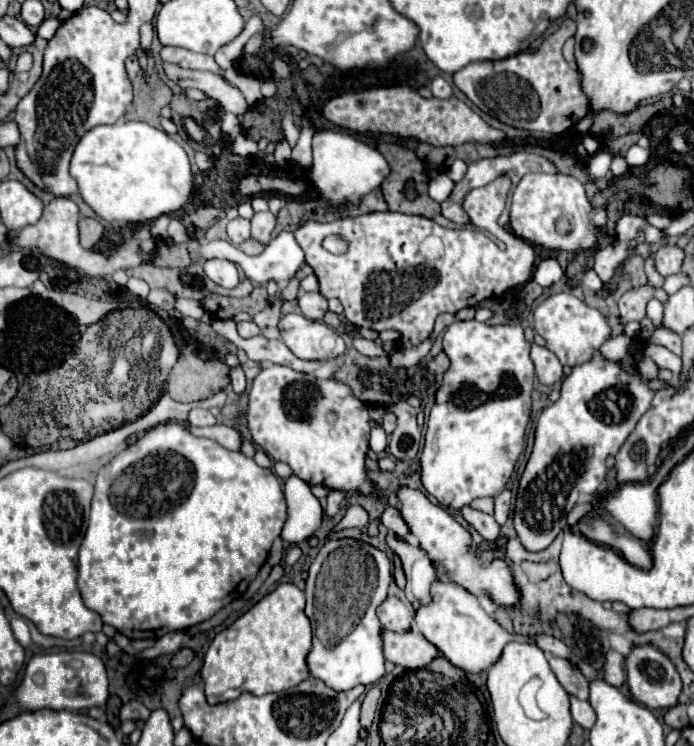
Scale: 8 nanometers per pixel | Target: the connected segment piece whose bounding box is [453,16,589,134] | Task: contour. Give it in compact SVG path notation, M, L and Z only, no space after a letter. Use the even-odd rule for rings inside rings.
M565 16L561 26L547 36L535 52L521 52L503 60L469 64L455 72L453 82L479 110L507 126L531 132L563 134L589 112L589 100L579 88L577 70L561 56L565 40L573 34L575 22Z

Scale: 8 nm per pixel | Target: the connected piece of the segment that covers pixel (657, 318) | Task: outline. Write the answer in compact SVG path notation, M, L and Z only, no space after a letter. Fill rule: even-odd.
M651 300L647 304L647 316L653 320L655 328L659 328L661 326L661 316L663 316L663 304L659 300Z

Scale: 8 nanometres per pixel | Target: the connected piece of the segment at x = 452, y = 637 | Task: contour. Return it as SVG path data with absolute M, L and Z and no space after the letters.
M435 582L431 596L431 604L421 606L415 614L417 628L423 632L423 636L459 670L469 674L481 674L489 670L499 660L505 644L515 636L499 626L489 614L485 614L477 598L457 584Z

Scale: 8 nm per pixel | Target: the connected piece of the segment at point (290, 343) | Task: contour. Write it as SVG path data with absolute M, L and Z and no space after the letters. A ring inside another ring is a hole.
M287 314L279 320L279 332L287 348L301 360L333 360L345 352L343 338L323 322L307 320L301 314Z

